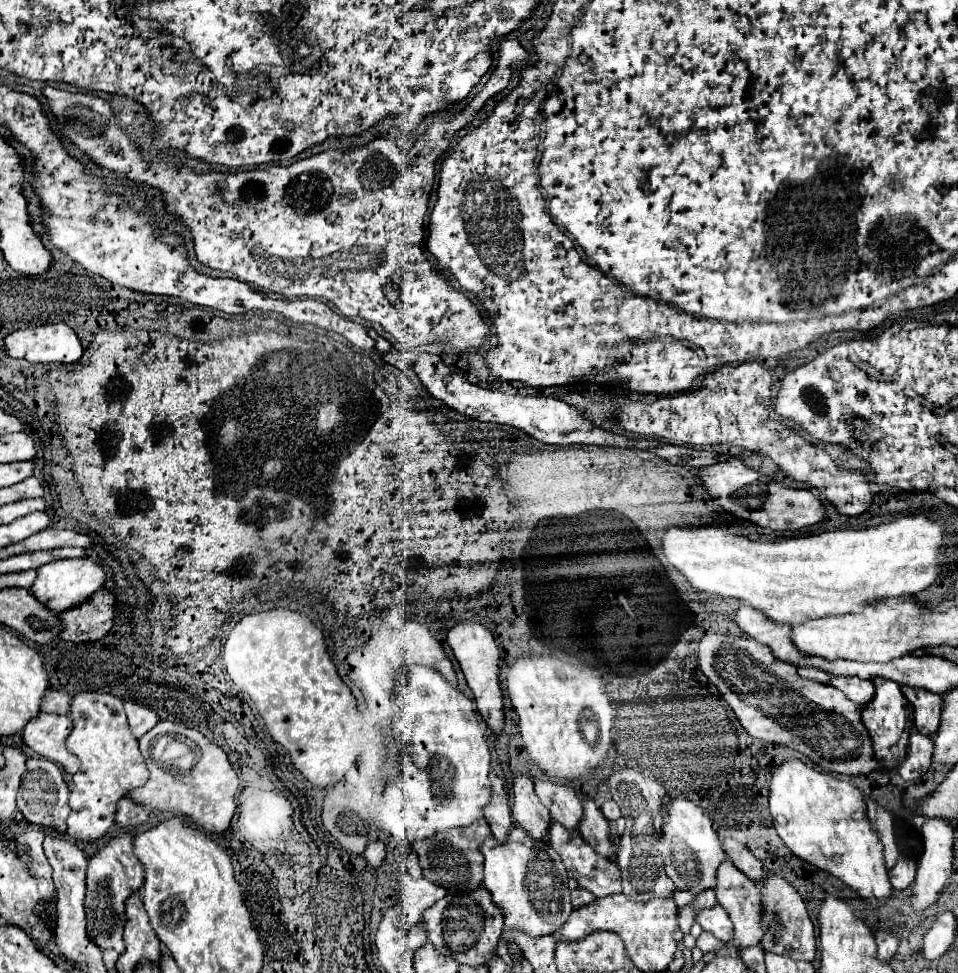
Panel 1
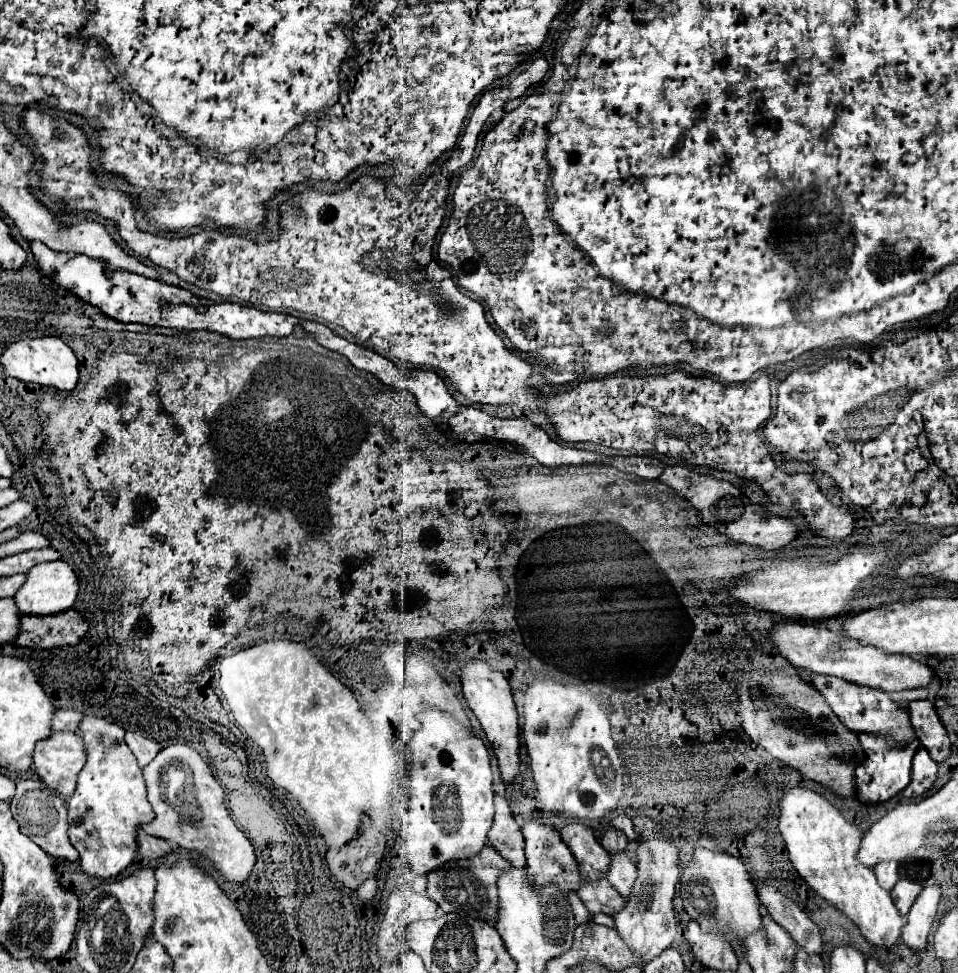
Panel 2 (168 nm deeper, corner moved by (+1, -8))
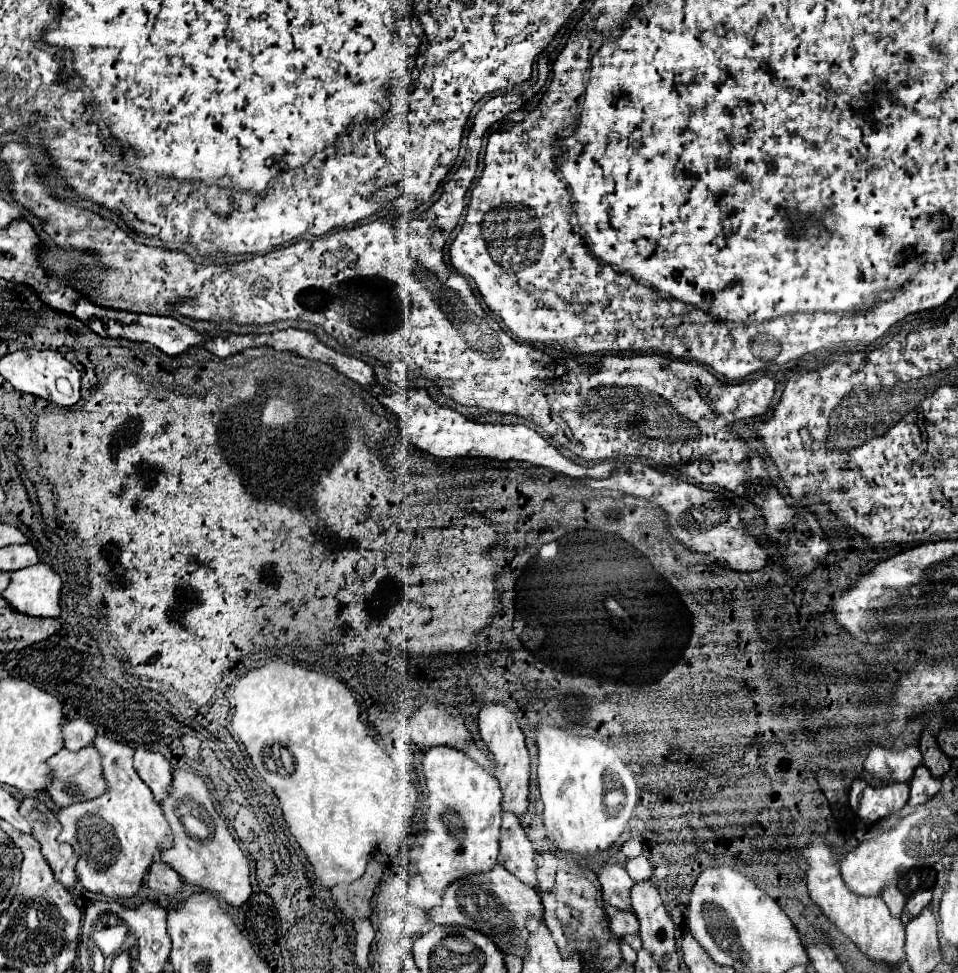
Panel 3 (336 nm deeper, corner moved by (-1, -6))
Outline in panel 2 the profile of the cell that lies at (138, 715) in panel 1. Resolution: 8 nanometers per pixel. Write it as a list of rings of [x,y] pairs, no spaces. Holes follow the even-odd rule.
[[[127,732],[125,742],[127,742],[127,746],[131,748],[131,752],[137,756],[141,768],[143,768],[143,764],[147,764],[149,760],[153,760],[153,756],[159,752],[159,744],[157,744],[155,740],[151,740],[151,738],[145,738],[145,736],[139,734],[139,732]]]

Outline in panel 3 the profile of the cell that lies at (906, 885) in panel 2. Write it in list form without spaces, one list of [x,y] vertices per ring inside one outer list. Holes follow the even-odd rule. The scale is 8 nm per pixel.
[[[925,890],[925,892],[917,892],[913,898],[907,900],[905,910],[903,910],[903,914],[901,914],[901,922],[907,924],[909,920],[913,920],[913,918],[915,918],[915,916],[917,916],[929,902],[931,902],[931,892],[929,892],[929,890]]]

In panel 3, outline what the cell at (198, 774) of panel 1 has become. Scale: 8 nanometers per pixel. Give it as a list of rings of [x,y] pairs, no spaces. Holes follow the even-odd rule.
[[[175,768],[173,774],[173,792],[169,800],[163,802],[163,814],[173,830],[173,848],[165,850],[161,860],[169,864],[185,884],[211,892],[233,908],[245,904],[251,896],[247,856],[227,828],[227,820],[215,812],[207,784],[197,774],[181,768]]]

